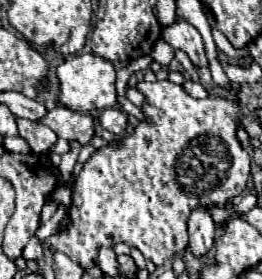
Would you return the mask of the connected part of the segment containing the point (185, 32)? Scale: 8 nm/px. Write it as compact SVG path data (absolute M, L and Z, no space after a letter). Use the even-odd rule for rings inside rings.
M177 19L171 27L165 27L163 39L173 49L185 51L195 67L199 67L199 69L209 67L209 61L207 61L207 55L205 55L205 49L203 49L203 39L201 39L199 31L193 25L189 25L187 21Z

